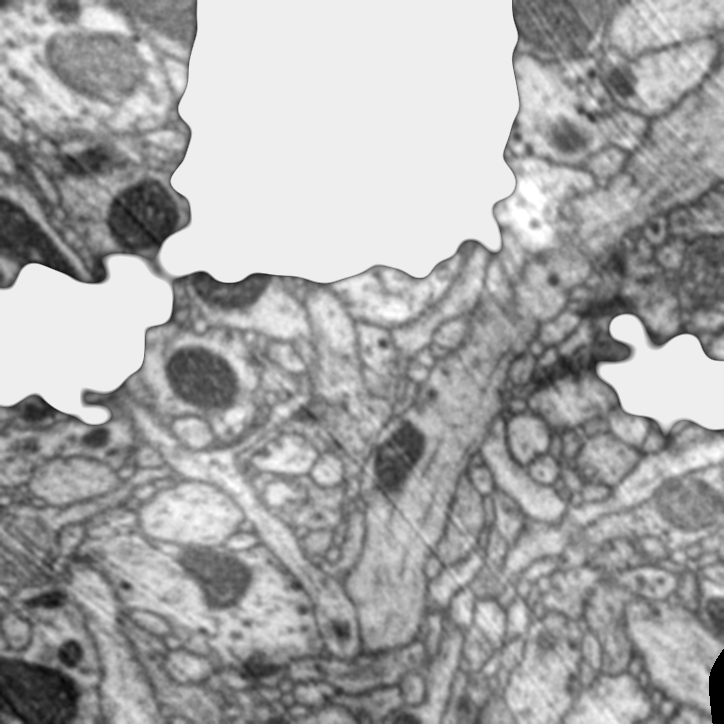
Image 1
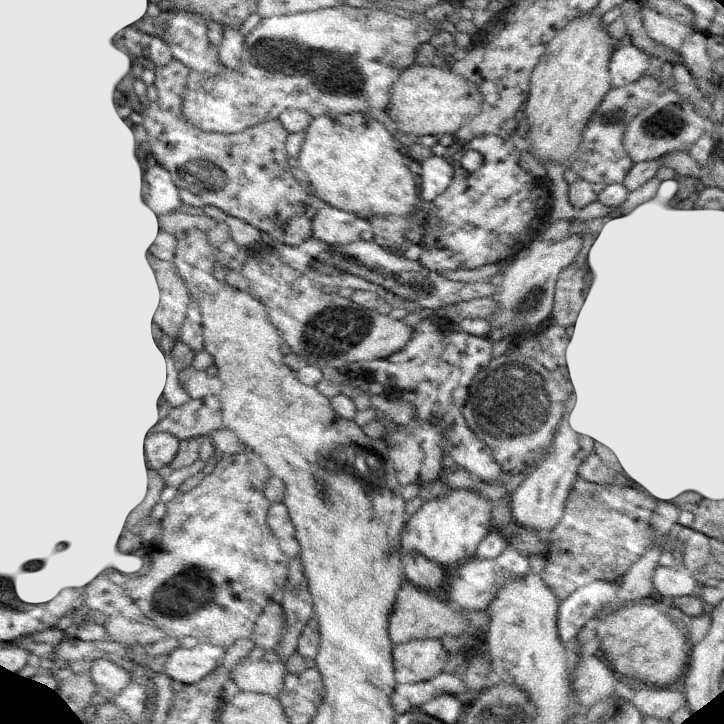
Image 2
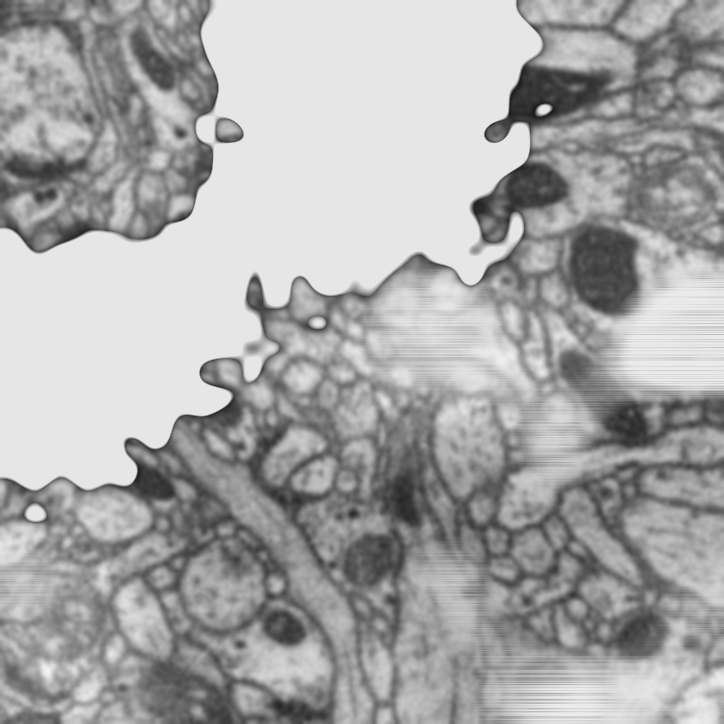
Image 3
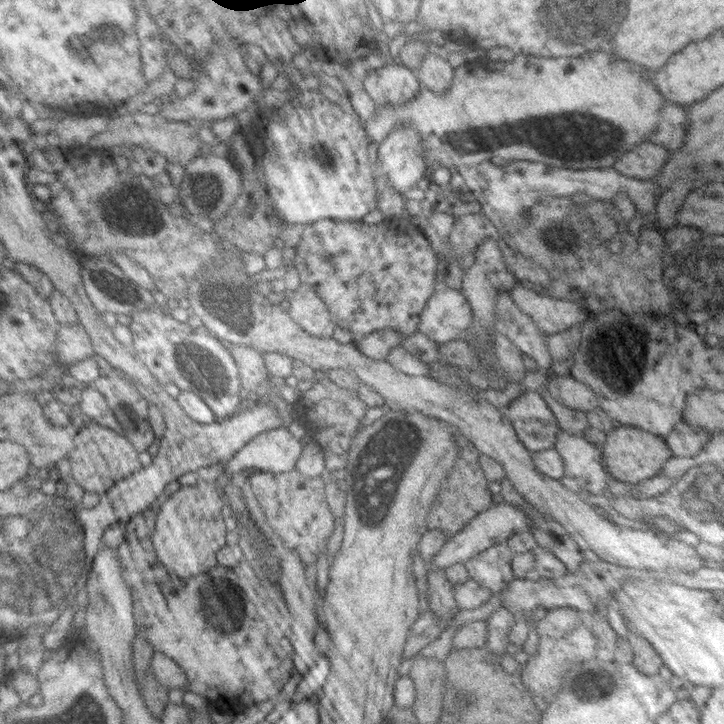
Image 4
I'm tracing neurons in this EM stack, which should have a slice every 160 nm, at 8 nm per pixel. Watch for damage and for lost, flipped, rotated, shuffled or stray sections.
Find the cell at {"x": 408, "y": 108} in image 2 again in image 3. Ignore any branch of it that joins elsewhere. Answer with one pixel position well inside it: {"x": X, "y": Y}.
{"x": 112, "y": 515}

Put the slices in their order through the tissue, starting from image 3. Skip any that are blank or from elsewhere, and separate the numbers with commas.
3, 4, 1, 2

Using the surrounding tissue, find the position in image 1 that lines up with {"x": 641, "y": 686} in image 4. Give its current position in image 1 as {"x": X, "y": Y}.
{"x": 609, "y": 695}

